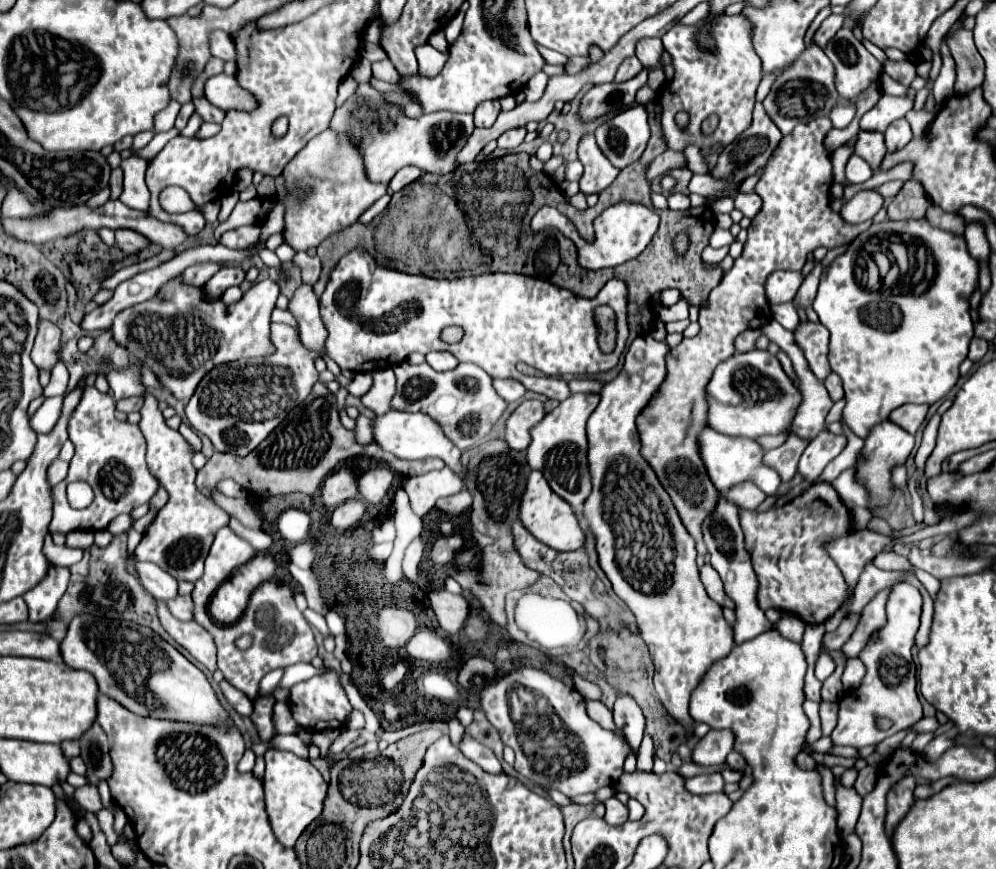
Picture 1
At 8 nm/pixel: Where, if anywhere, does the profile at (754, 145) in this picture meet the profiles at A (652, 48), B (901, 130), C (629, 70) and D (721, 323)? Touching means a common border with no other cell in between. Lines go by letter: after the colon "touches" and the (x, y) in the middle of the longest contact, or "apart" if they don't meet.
A: apart
B: apart
C: apart
D: touches (778, 144)

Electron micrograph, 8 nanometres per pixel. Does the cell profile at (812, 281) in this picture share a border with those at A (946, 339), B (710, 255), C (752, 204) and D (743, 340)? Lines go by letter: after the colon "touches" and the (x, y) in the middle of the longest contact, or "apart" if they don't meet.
A: touches (817, 287)
B: apart
C: apart
D: apart

